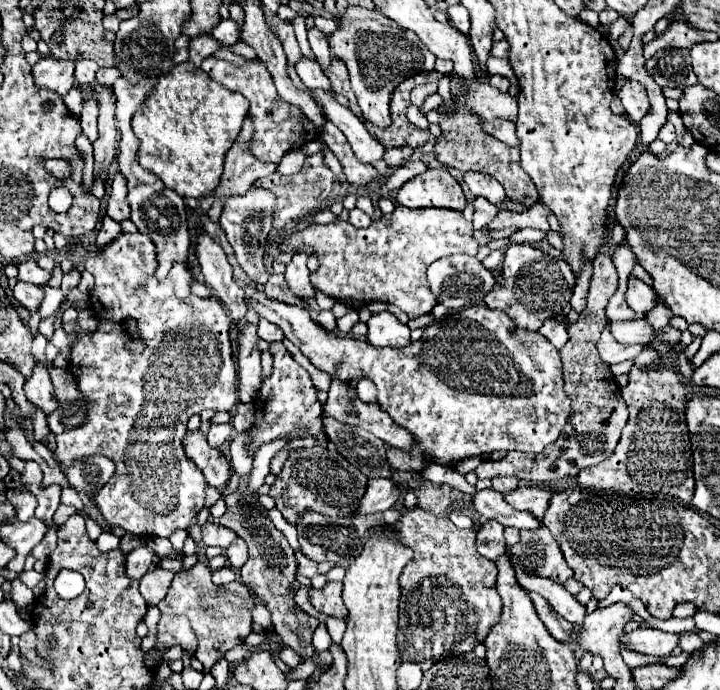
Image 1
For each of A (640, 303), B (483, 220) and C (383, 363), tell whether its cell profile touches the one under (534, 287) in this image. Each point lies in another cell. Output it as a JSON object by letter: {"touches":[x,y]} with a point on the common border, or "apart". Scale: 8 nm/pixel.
{"A":"apart","B":"apart","C":{"touches":[510,316]}}

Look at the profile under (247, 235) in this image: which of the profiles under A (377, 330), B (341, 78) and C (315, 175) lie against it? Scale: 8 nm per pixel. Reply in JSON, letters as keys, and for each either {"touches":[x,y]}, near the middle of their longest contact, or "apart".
{"A":"apart","B":"apart","C":{"touches":[276,200]}}

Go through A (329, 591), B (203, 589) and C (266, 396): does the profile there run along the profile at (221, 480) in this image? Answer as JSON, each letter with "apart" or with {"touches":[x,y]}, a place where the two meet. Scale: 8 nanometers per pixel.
{"A":"apart","B":"apart","C":{"touches":[229,478]}}

